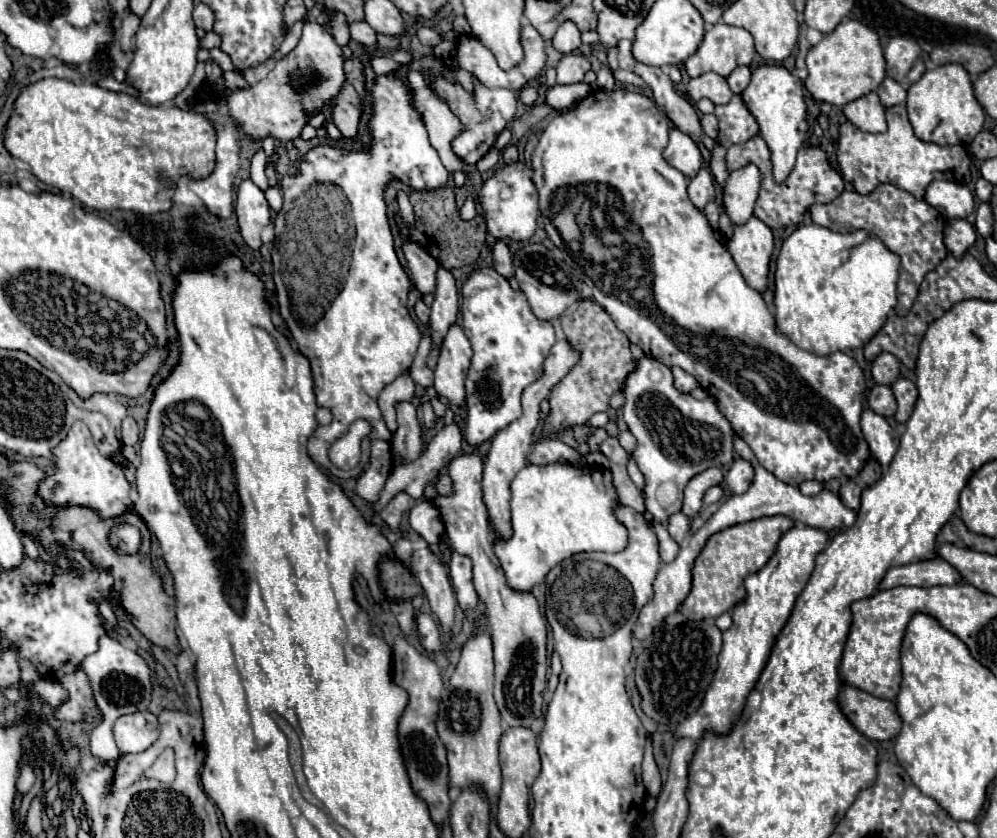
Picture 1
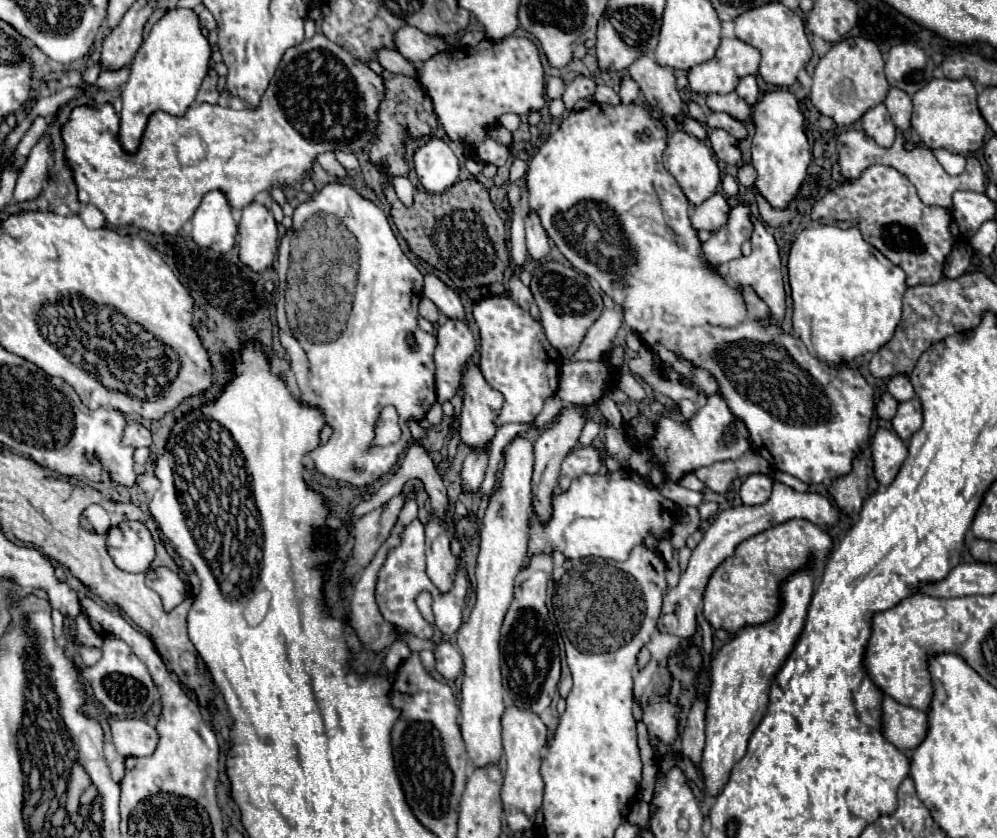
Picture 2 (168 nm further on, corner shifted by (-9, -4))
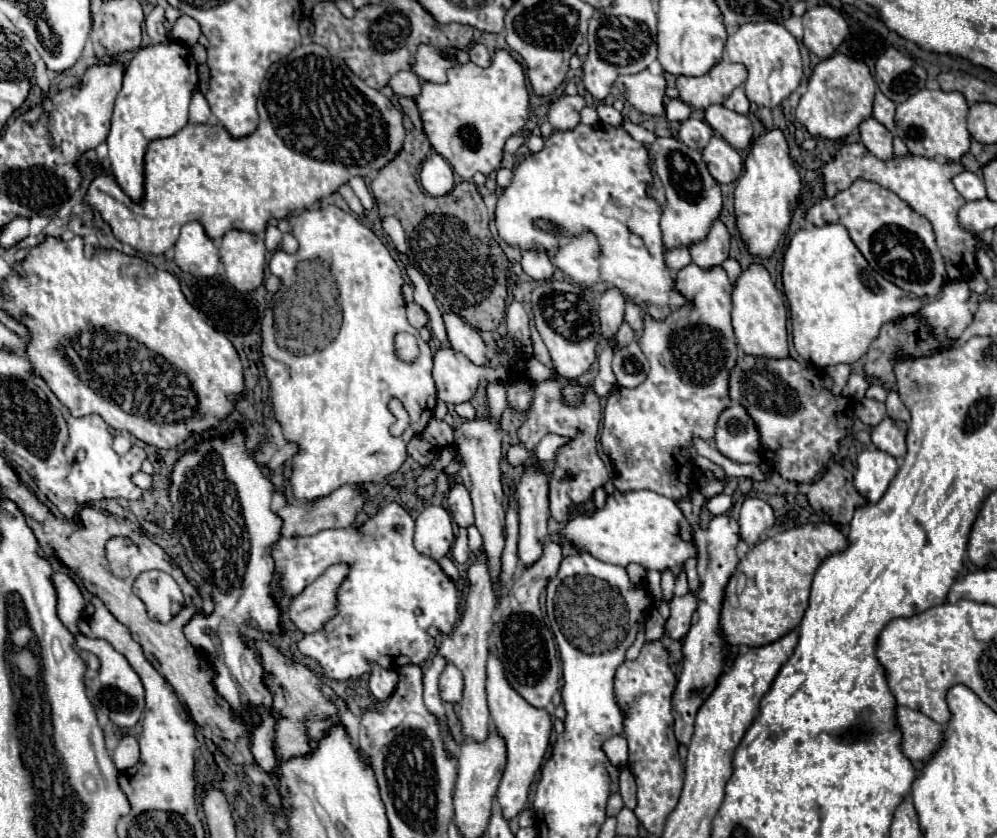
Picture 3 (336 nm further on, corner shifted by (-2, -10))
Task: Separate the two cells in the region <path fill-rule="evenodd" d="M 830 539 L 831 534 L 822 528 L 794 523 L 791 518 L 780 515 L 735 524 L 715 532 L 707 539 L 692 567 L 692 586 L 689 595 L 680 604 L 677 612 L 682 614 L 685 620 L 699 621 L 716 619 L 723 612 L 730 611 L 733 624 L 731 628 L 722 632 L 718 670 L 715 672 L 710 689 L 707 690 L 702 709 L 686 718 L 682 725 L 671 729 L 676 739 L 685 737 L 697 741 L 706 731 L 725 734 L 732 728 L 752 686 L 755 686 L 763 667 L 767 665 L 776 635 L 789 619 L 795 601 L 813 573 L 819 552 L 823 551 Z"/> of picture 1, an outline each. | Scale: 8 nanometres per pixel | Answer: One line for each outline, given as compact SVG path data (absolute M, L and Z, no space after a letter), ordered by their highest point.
M778 515L735 524L712 534L694 561L691 590L677 612L685 620L699 621L716 619L723 612L731 611L745 596L745 578L765 566L774 554L781 535L792 526L794 522L791 518Z
M794 523L794 526L781 535L774 554L769 561L744 581L745 596L730 613L733 624L722 632L722 650L718 658L718 670L707 690L702 709L692 714L682 725L672 728L676 739L691 738L697 741L706 731L725 734L732 728L745 704L752 686L755 686L763 667L767 665L776 635L794 608L795 601L805 588L819 552L827 546L831 534L822 528Z

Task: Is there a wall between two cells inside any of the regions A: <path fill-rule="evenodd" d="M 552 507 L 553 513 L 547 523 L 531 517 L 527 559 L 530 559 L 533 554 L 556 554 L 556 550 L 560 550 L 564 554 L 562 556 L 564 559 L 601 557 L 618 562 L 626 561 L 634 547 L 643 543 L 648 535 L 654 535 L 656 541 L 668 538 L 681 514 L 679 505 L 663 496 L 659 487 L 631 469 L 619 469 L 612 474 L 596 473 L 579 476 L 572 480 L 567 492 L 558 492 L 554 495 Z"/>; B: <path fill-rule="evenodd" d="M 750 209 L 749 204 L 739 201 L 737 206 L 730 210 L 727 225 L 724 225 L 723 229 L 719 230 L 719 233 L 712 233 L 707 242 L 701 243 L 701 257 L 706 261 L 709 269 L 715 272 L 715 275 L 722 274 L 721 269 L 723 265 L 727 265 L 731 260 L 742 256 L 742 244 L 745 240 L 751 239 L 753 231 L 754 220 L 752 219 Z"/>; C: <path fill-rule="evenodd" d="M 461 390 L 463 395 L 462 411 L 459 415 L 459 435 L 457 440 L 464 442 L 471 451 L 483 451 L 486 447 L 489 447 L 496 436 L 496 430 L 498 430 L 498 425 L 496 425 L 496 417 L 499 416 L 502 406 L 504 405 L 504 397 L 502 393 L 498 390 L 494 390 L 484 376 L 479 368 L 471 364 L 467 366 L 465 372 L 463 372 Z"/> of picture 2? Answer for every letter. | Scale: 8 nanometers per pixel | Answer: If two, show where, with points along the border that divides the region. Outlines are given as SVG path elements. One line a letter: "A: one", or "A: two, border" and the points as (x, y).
A: one
B: one
C: one

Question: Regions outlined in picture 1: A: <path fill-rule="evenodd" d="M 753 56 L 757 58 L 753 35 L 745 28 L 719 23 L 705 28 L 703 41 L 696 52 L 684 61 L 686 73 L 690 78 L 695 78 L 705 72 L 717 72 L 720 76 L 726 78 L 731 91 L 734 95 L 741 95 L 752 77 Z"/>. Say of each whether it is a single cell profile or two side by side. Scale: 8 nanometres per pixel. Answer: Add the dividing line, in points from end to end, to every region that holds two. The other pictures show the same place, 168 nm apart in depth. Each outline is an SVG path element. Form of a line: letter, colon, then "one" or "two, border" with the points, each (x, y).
A: two, border (750, 67), (744, 64), (739, 65), (726, 79)

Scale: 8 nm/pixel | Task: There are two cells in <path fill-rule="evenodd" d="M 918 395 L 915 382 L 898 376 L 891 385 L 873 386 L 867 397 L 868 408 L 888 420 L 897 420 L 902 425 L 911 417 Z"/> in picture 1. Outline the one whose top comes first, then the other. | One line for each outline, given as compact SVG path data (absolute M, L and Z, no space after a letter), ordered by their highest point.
M898 376L890 387L898 406L897 413L893 417L893 422L897 420L897 422L900 422L899 425L902 425L907 423L907 419L911 417L911 413L913 413L915 408L919 395L917 385L909 380L909 378Z
M880 384L873 386L867 399L870 410L884 416L888 420L893 420L898 406L890 385Z

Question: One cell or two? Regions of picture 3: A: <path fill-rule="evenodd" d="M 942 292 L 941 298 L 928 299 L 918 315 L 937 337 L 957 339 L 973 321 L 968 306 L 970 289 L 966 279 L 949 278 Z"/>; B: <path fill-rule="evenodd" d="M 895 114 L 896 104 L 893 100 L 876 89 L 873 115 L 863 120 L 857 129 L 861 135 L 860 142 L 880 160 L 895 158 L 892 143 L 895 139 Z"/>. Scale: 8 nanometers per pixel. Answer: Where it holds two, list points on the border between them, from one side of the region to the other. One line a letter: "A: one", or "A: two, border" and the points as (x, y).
A: one
B: two, border (871, 115), (883, 124), (894, 134)

